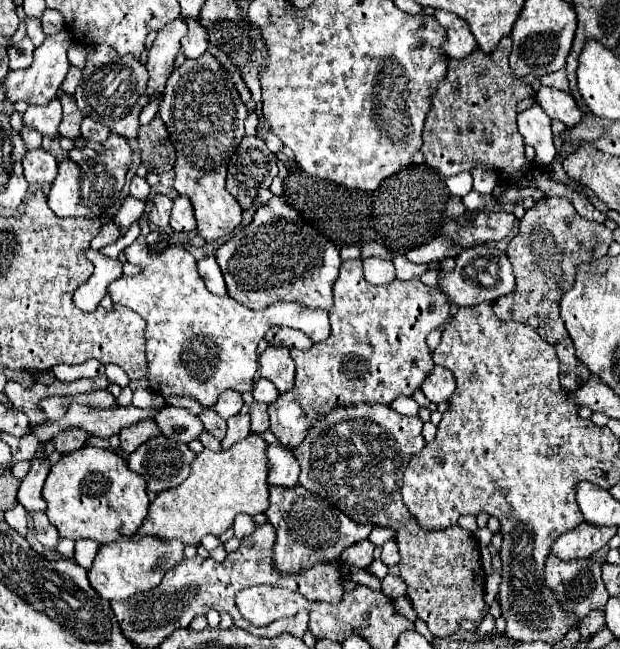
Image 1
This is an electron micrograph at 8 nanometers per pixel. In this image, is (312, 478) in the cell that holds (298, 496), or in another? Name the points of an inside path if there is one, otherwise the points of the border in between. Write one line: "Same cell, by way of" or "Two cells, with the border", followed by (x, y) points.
Two cells, with the border (298, 484), (329, 500), (335, 507), (341, 509), (347, 517), (359, 523), (371, 522), (374, 526)

